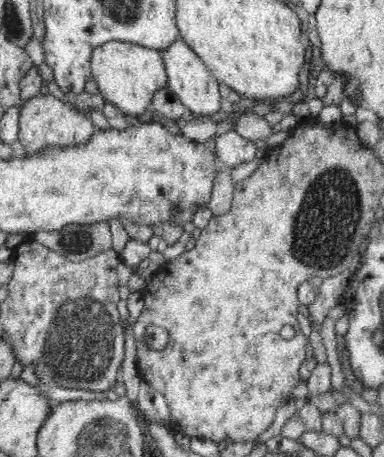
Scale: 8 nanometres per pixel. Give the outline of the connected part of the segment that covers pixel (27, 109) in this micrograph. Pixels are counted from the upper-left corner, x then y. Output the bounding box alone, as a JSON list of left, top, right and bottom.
[18,94,98,153]

